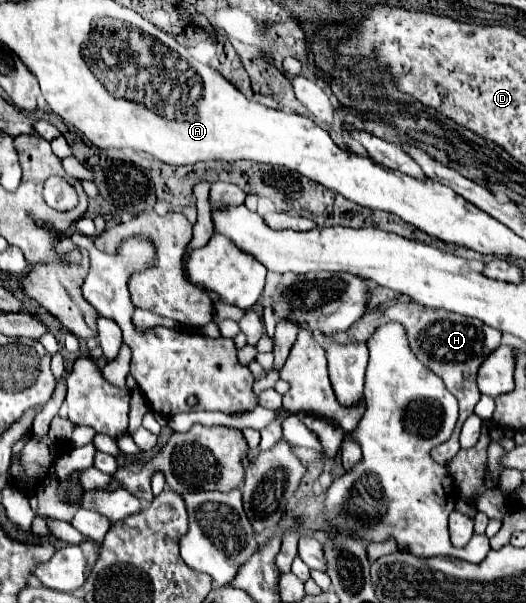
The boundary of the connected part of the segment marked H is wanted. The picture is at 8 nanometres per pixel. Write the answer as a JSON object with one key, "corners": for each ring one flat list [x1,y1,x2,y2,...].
{"corners":[[411,300,411,302,401,302,401,304,395,304,395,306,387,308,379,322,371,322,371,324,359,322,357,326,351,328,349,338,365,342,375,332,375,328,379,324,385,324,389,320,401,322,405,326,407,336,409,336,409,344,411,344,411,350,415,352,415,356,429,370,433,370,441,380,445,380,447,390,459,400,459,422,453,430,453,436,447,442,443,442,443,444,439,444,437,448,431,450,431,456,433,456,435,462,447,464,459,452,459,448,461,448,459,446,461,426,463,426,465,418,473,412,473,408,475,408,475,404,479,402,479,396,481,396,481,392,477,388,477,370,483,364,483,360,501,344,501,332,481,324,475,318,463,318,463,316,447,312,447,310,425,308,419,302]]}

